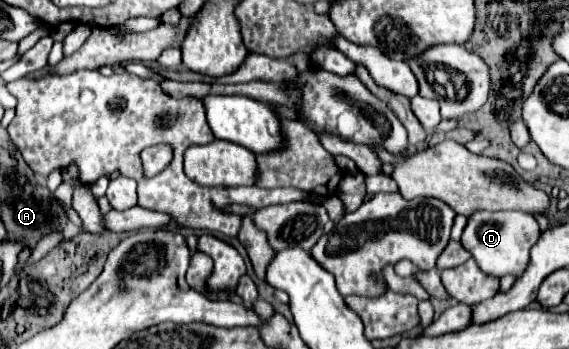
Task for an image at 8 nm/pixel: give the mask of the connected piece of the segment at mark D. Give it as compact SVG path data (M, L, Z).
M474 212L468 218L468 224L462 234L464 248L474 256L478 266L496 278L506 274L520 276L528 264L528 254L532 244L536 244L540 236L538 220L528 212Z

